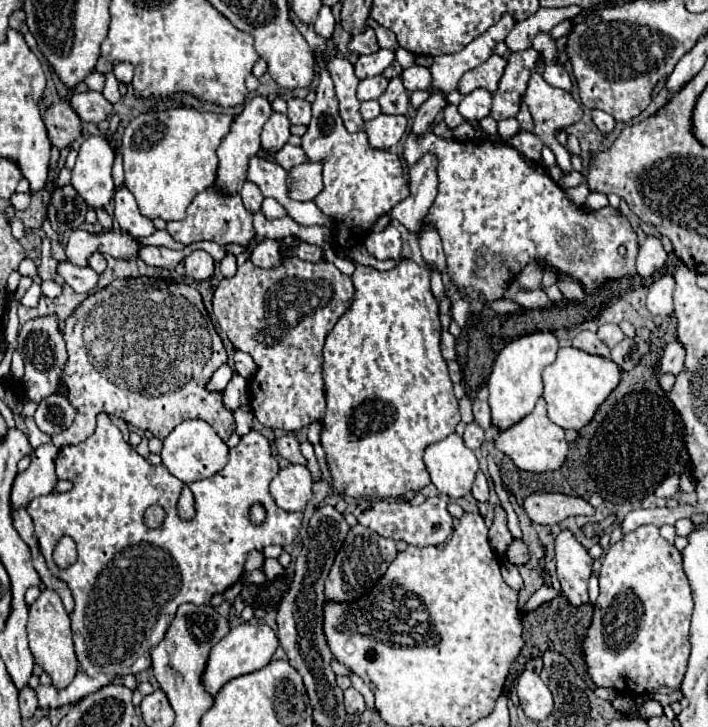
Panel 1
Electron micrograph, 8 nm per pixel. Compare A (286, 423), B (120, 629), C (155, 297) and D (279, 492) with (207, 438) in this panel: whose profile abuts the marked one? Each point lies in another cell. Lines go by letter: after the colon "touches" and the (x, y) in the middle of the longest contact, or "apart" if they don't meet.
A: apart
B: touches (215, 473)
C: touches (201, 420)
D: apart

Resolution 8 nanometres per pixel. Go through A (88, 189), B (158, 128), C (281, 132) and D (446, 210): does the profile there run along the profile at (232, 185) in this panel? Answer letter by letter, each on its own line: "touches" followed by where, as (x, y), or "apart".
A: apart
B: touches (217, 149)
C: touches (262, 128)
D: apart

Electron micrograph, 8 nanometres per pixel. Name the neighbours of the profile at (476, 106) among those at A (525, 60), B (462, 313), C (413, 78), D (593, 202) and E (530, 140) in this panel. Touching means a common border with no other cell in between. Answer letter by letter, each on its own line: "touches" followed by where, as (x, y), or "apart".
A: touches (491, 104)
B: apart
C: apart
D: apart
E: apart

